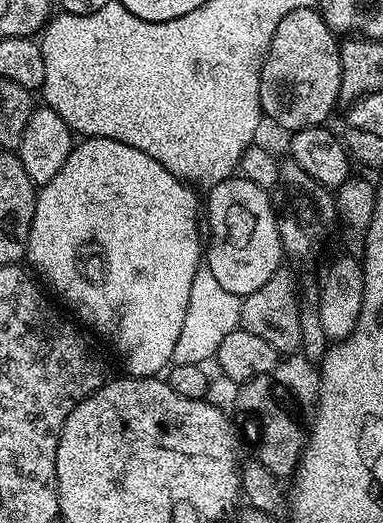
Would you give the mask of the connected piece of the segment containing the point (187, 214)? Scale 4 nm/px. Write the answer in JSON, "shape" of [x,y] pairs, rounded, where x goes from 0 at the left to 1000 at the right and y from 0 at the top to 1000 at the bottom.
{"shape":[[[285,264],[201,270],[162,327],[97,365],[70,499],[84,499],[81,514],[167,568],[170,581],[235,629],[292,652],[326,717],[402,723],[449,692],[454,658],[465,658],[465,635],[486,612],[486,581],[496,581],[496,543],[527,514],[509,369],[493,350],[460,340],[381,291]]]}

